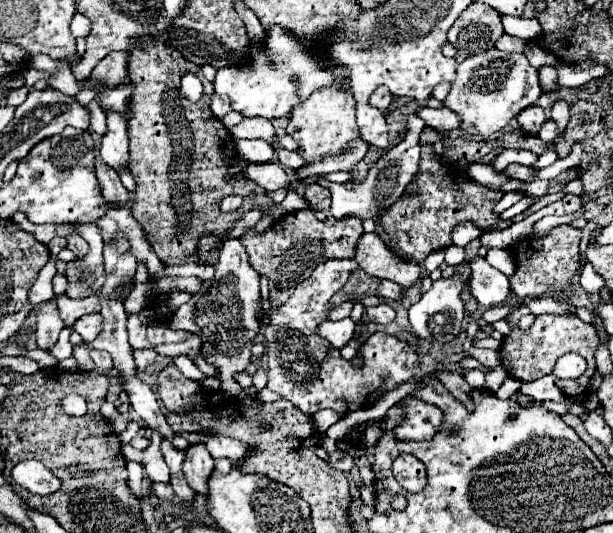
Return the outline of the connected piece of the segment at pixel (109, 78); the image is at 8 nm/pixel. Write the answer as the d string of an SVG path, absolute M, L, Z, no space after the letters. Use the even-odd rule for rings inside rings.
M116 51L116 53L106 55L106 59L102 59L94 67L90 79L100 81L100 83L110 85L110 87L128 81L128 53L126 51Z

